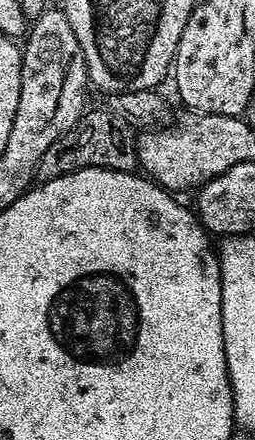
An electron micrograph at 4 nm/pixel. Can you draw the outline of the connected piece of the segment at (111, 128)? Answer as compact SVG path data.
M104 107L92 109L79 118L77 125L71 127L67 135L55 139L55 143L47 147L43 159L39 159L36 175L38 182L59 179L63 175L71 175L84 169L114 169L120 173L131 173L138 168L135 130L123 123L119 115L110 113Z

